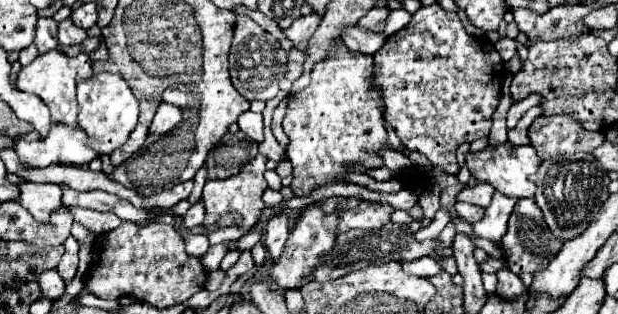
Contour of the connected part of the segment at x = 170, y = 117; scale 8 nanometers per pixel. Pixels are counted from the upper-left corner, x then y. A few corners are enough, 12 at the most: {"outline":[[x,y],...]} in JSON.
{"outline":[[161,103],[149,131],[169,133],[181,121],[181,109]]}

